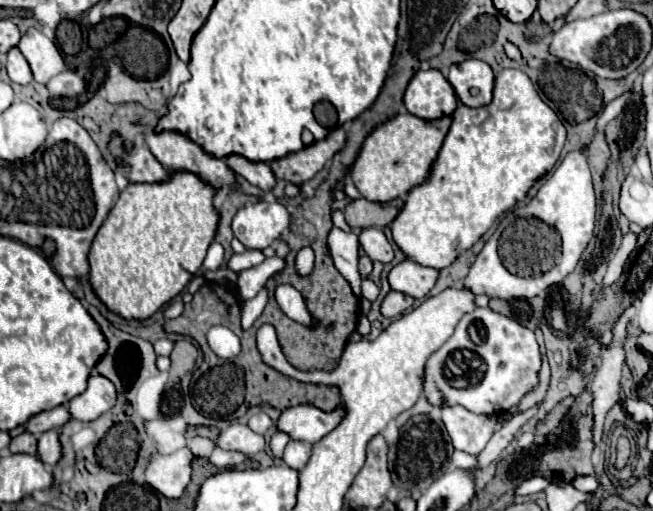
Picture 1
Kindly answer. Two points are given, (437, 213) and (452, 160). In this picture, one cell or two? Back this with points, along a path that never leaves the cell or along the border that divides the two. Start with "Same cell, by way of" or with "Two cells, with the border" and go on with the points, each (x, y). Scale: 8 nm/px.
Same cell, by way of (436, 183), (442, 163)

